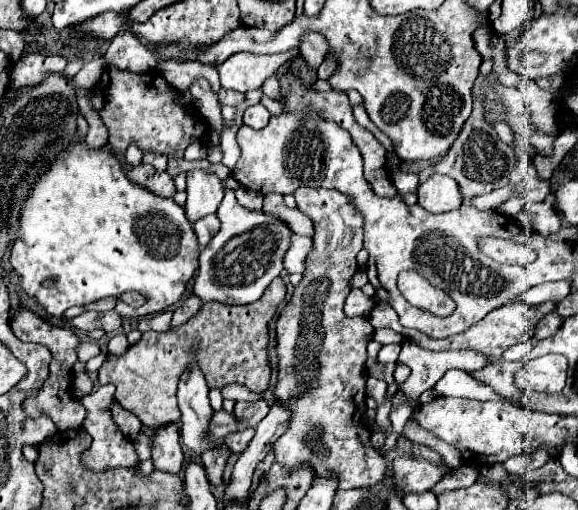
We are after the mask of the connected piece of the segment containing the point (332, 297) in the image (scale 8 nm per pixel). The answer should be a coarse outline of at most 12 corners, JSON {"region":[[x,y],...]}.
{"region":[[299,187],[315,227],[277,319],[275,461],[343,489],[377,485],[365,363],[345,317],[363,219]]}

